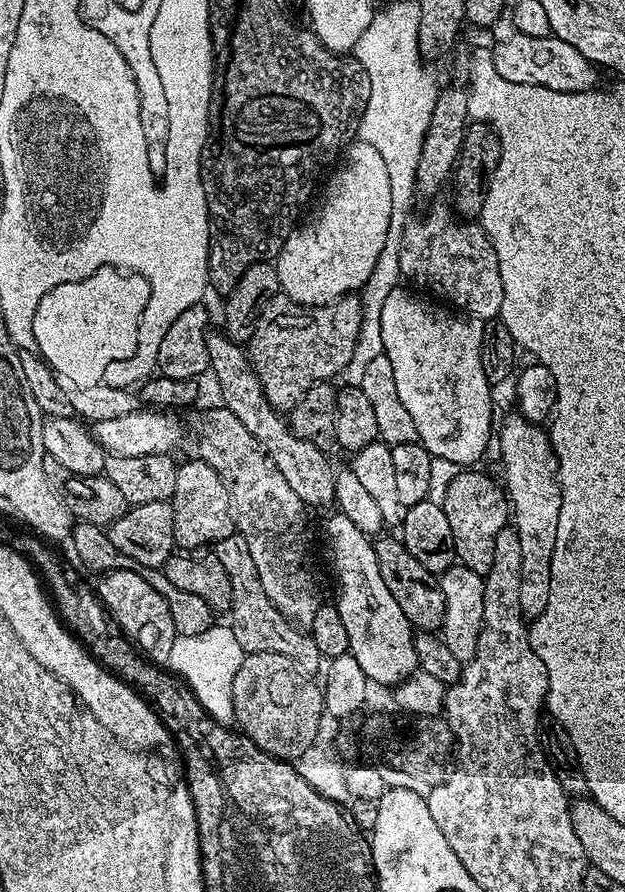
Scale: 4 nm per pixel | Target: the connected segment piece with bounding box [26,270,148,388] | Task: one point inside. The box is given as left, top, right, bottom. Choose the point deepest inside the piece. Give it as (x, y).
(98, 330)

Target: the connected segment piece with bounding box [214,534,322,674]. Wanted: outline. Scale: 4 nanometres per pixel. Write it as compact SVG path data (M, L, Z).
M234 534L230 538L220 540L214 545L214 559L222 562L222 566L226 566L226 574L230 574L232 587L230 627L234 630L234 638L238 638L238 646L242 646L246 654L249 652L282 654L294 661L301 672L319 673L322 668L322 657L318 646L314 646L311 635L303 627L293 624L284 617L274 606L274 602L266 598L266 590L262 590L262 582L258 578L258 569L254 567L250 546L246 546L246 538Z

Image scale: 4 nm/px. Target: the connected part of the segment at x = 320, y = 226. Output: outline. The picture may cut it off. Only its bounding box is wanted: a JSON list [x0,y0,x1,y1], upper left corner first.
[275,142,390,306]

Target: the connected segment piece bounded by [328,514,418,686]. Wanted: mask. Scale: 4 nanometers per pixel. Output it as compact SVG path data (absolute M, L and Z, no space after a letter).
M333 514L328 520L328 548L332 551L332 568L336 571L336 580L340 583L340 597L334 600L338 614L342 614L342 626L346 626L346 635L350 637L349 652L358 658L358 666L373 685L390 684L396 686L417 670L415 654L415 635L412 623L402 614L398 602L390 595L386 582L382 582L382 570L378 570L376 545L350 518Z

